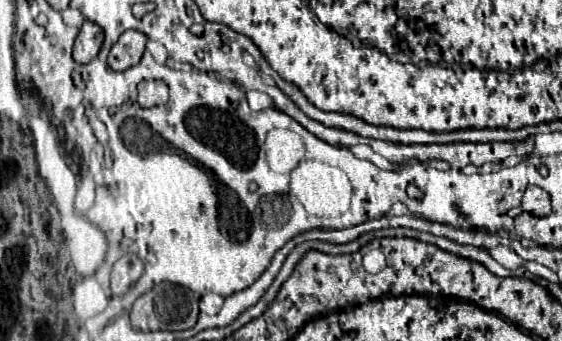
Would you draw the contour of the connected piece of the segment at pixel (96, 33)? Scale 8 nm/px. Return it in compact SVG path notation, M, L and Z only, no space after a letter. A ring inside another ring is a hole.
M83 22L73 44L73 60L79 64L91 62L103 44L103 30L93 22Z

